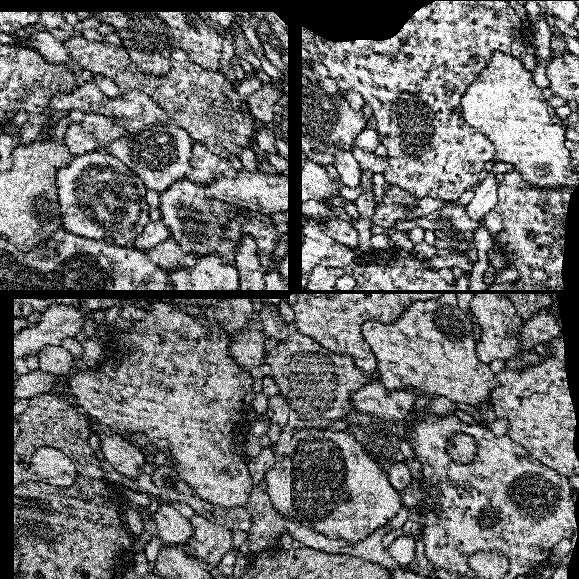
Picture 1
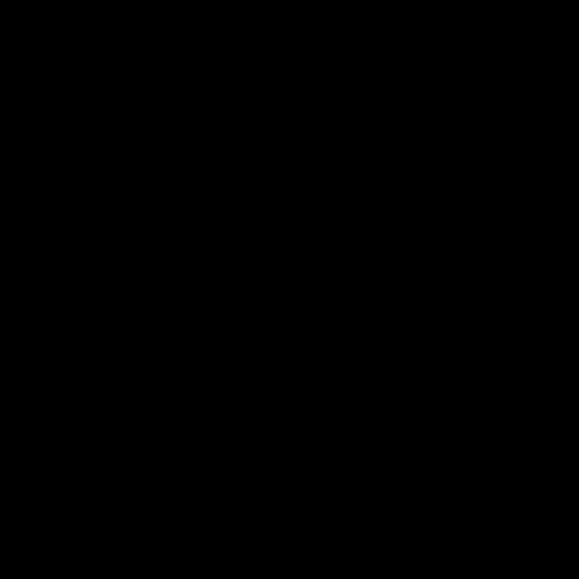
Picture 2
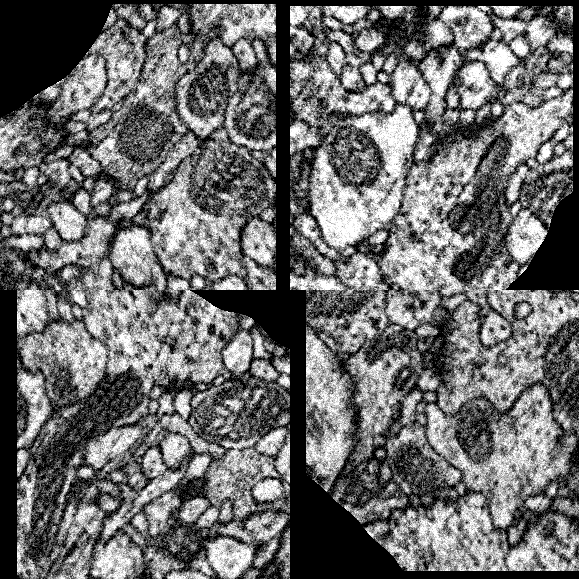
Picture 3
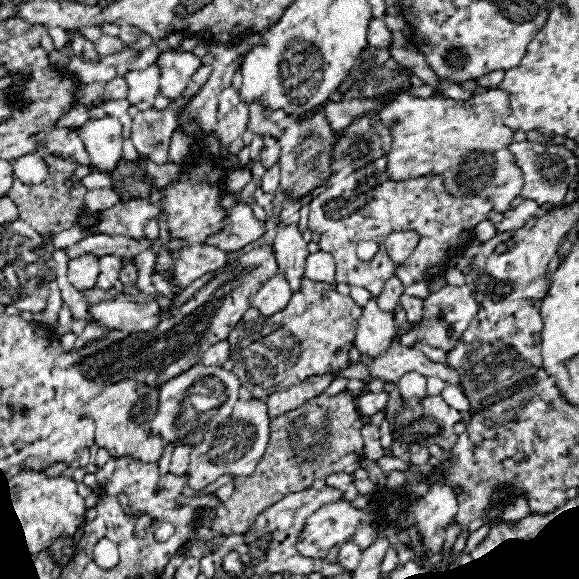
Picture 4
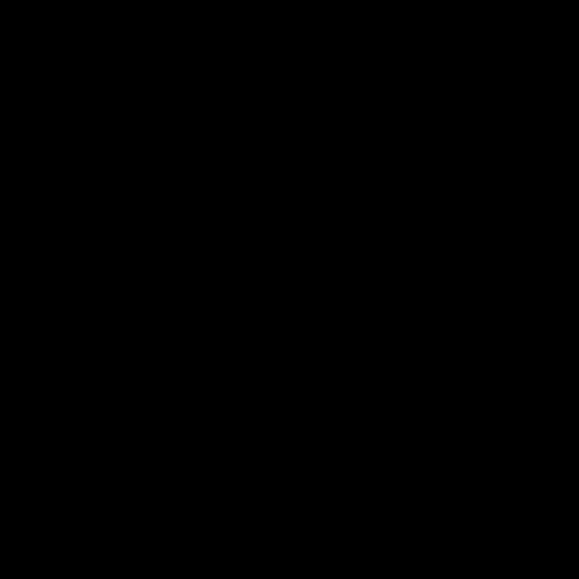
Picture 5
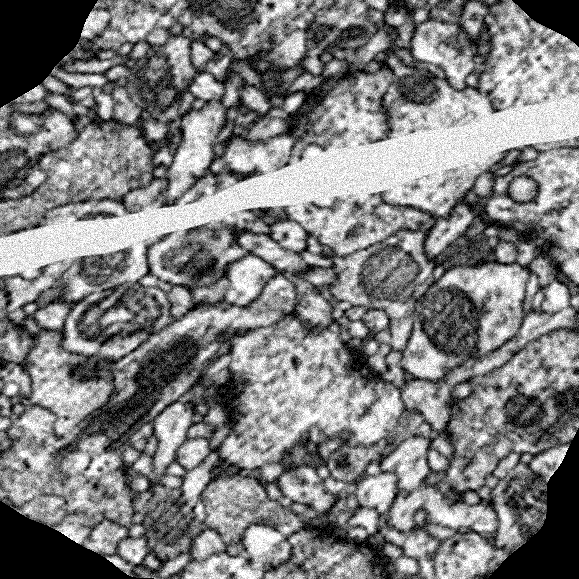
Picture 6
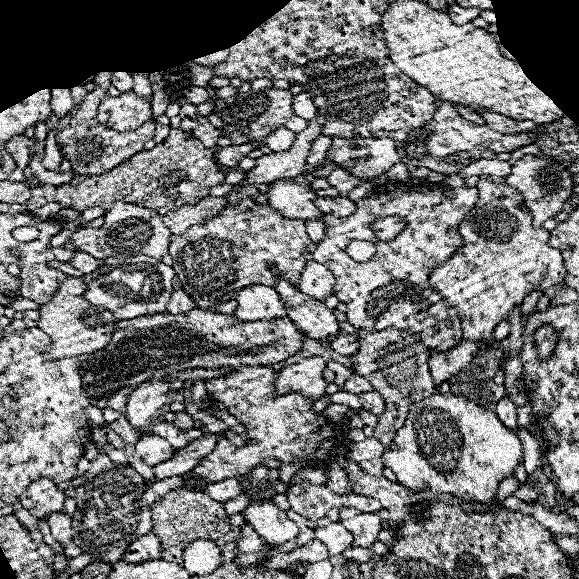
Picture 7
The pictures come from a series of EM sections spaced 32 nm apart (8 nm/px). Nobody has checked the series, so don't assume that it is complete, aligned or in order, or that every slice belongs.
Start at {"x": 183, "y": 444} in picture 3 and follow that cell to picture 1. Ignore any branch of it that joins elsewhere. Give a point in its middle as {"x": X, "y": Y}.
{"x": 54, "y": 359}

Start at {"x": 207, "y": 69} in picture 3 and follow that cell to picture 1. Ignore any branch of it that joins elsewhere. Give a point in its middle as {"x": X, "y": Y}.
{"x": 149, "y": 141}

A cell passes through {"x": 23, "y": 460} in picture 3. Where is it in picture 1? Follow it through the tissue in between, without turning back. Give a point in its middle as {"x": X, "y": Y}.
{"x": 155, "y": 233}

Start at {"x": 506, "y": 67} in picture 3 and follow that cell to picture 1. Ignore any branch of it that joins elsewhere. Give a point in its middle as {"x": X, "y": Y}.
{"x": 174, "y": 529}

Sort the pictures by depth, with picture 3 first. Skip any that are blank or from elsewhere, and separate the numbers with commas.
3, 4, 7, 6, 1

